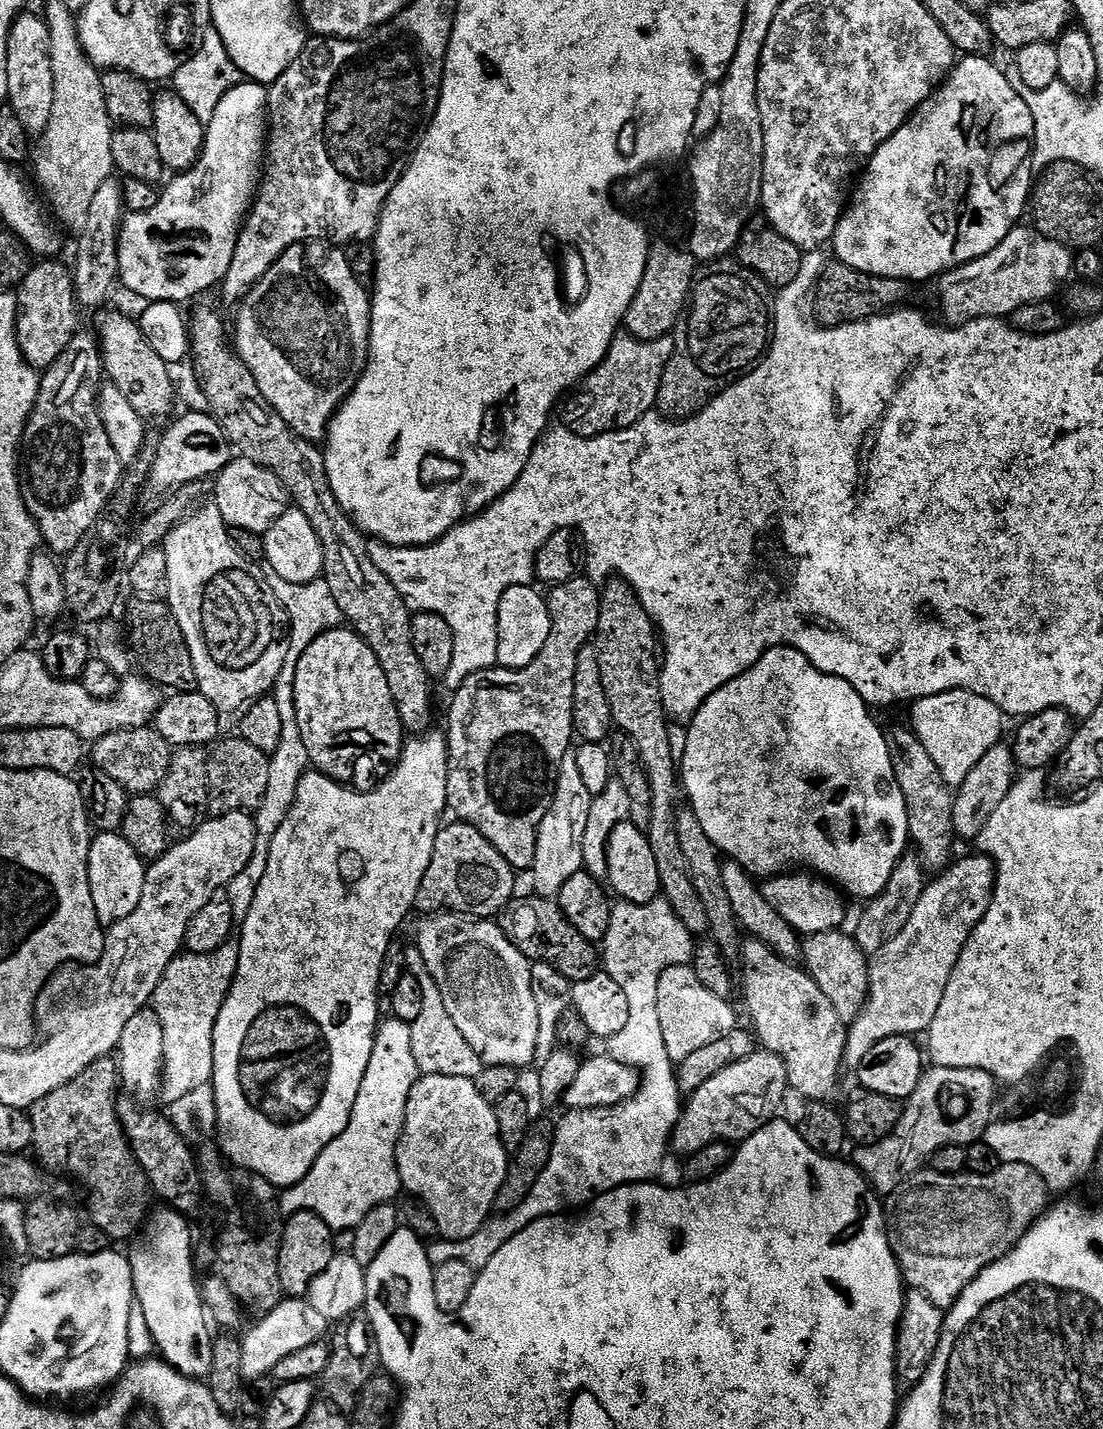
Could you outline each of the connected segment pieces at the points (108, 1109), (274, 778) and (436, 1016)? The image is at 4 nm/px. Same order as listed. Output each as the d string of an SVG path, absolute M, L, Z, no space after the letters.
M105 1058L86 1066L86 1070L82 1070L82 1074L74 1078L74 1082L58 1086L58 1090L46 1094L46 1098L42 1098L30 1109L32 1148L37 1152L35 1155L39 1163L52 1174L69 1172L74 1179L81 1180L88 1187L88 1204L92 1207L91 1223L97 1224L112 1242L124 1239L127 1241L135 1237L150 1212L148 1173L140 1167L128 1139L124 1136L124 1128L120 1125L118 1100L117 1097L112 1097L116 1088L118 1092L117 1061Z
M287 662L283 663L283 668L284 670L279 672L279 678L276 680L276 685L272 691L272 697L281 712L283 730L282 734L279 735L278 746L270 756L269 781L266 784L266 794L263 795L261 807L257 809L254 816L256 821L254 853L252 853L249 862L246 862L246 870L242 870L242 874L234 874L234 878L228 883L226 889L227 903L232 905L232 915L236 918L243 918L254 902L254 894L262 882L262 874L266 874L270 842L273 841L278 827L285 821L286 814L289 813L290 806L293 805L294 798L297 797L298 782L309 771L311 763L309 752L302 740L301 731L298 730L297 710L294 706L293 682L291 680L294 670L292 664Z
M420 970L415 975L419 989L422 990L422 1008L417 1020L411 1023L414 1062L426 1076L453 1076L475 1080L486 1066L484 1060L473 1050L470 1042L462 1038L462 1030L454 1026L454 1018L450 1018L450 1013L446 1011L446 1002L442 1002L442 990L438 990L427 971Z

